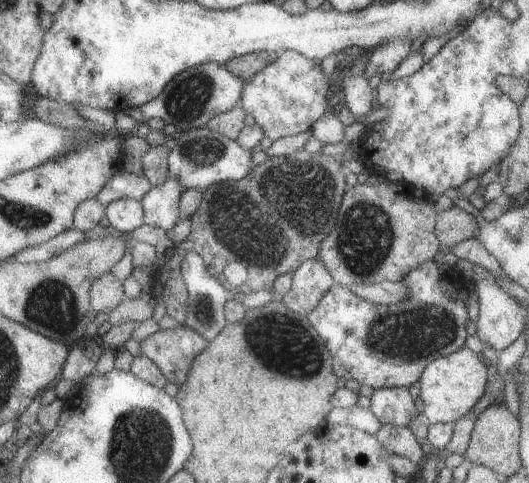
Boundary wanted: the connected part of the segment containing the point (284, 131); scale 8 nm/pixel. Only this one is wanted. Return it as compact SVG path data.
M286 49L278 53L274 62L244 82L238 104L244 109L246 115L250 114L253 117L263 136L273 141L310 130L312 123L330 110L326 103L328 93L328 80L320 71L320 61L306 58L292 49Z

